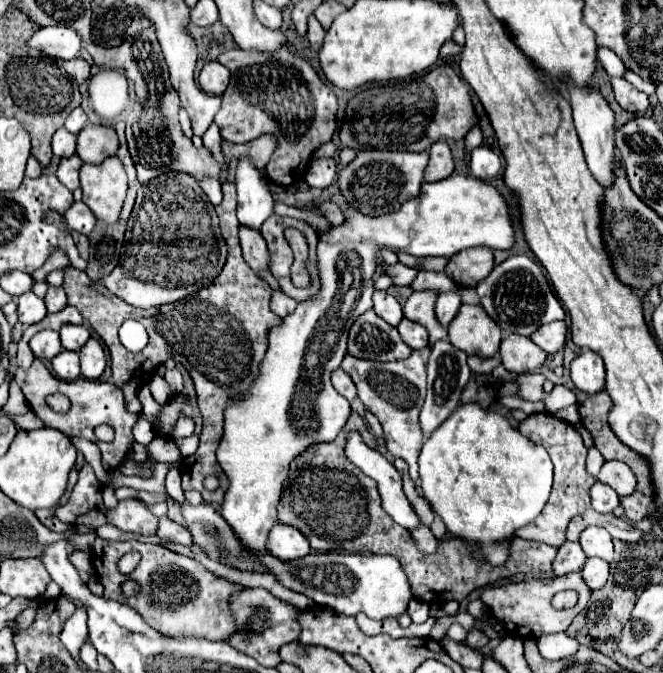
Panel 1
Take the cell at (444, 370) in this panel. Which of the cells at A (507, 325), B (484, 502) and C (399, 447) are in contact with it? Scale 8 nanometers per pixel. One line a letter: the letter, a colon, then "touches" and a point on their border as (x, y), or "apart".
A: apart
B: touches (443, 421)
C: touches (425, 395)

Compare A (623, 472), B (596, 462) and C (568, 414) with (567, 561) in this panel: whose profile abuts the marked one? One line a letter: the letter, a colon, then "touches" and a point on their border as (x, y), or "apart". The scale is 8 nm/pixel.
A: apart
B: apart
C: apart

